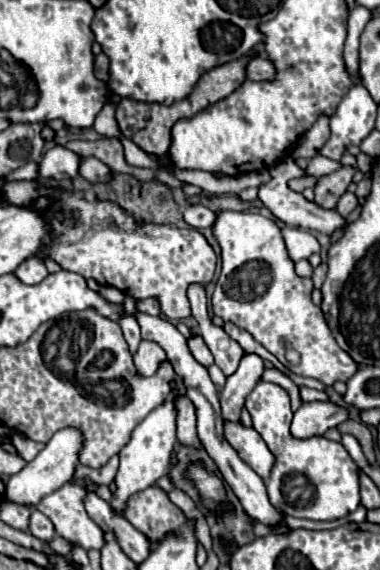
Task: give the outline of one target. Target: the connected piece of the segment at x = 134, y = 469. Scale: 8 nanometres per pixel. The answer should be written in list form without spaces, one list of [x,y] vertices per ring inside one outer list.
[[[178,379],[178,389],[170,393],[166,403],[156,407],[134,431],[130,443],[120,451],[120,467],[116,473],[116,493],[110,499],[110,505],[122,515],[124,505],[130,495],[136,491],[146,489],[148,485],[154,485],[160,477],[170,473],[170,451],[176,443],[176,409],[174,409],[174,397],[184,395],[184,385],[182,379]]]

